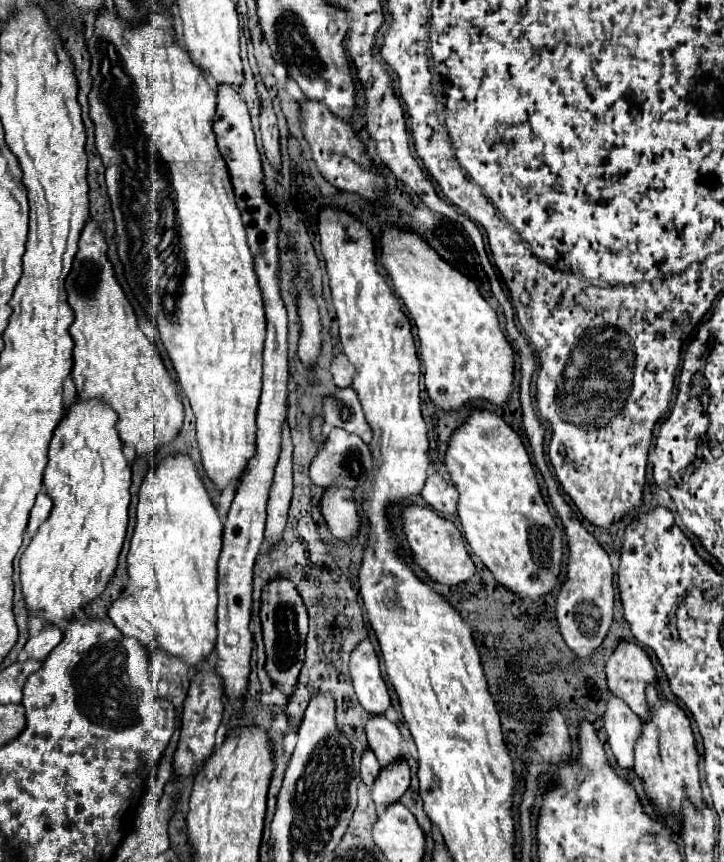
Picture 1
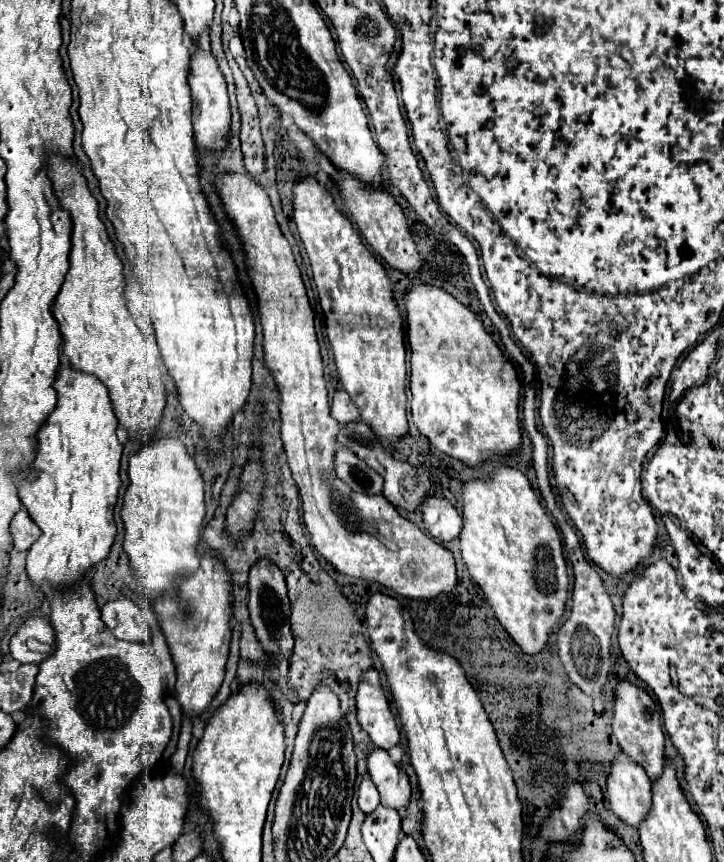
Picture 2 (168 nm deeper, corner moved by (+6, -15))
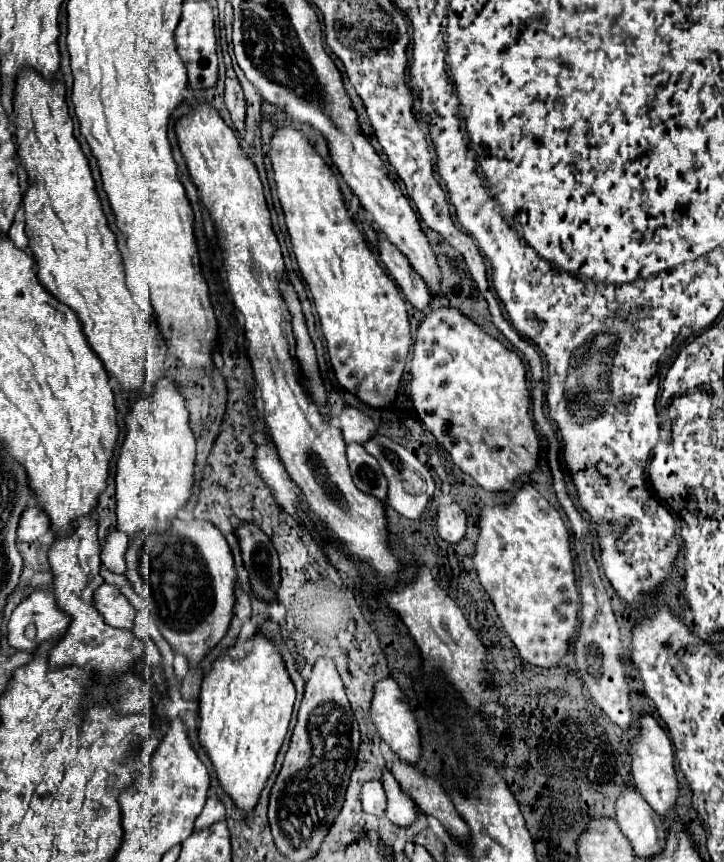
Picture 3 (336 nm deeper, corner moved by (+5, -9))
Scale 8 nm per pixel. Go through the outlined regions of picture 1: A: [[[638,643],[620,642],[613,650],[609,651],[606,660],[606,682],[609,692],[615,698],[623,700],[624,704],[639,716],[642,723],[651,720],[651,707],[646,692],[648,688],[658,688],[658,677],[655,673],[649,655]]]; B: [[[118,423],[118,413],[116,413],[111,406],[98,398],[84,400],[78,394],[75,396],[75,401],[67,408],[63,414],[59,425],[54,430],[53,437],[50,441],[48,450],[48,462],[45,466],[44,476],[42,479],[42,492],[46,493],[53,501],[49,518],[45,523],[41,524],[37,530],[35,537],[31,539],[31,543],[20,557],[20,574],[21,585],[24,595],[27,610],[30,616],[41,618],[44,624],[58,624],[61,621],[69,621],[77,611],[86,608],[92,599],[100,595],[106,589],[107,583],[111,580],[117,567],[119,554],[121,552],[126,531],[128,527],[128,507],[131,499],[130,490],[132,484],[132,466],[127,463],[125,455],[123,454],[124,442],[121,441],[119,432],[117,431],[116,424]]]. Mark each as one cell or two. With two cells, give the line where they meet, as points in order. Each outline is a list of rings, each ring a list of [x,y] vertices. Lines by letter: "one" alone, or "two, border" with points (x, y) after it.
A: one
B: one

